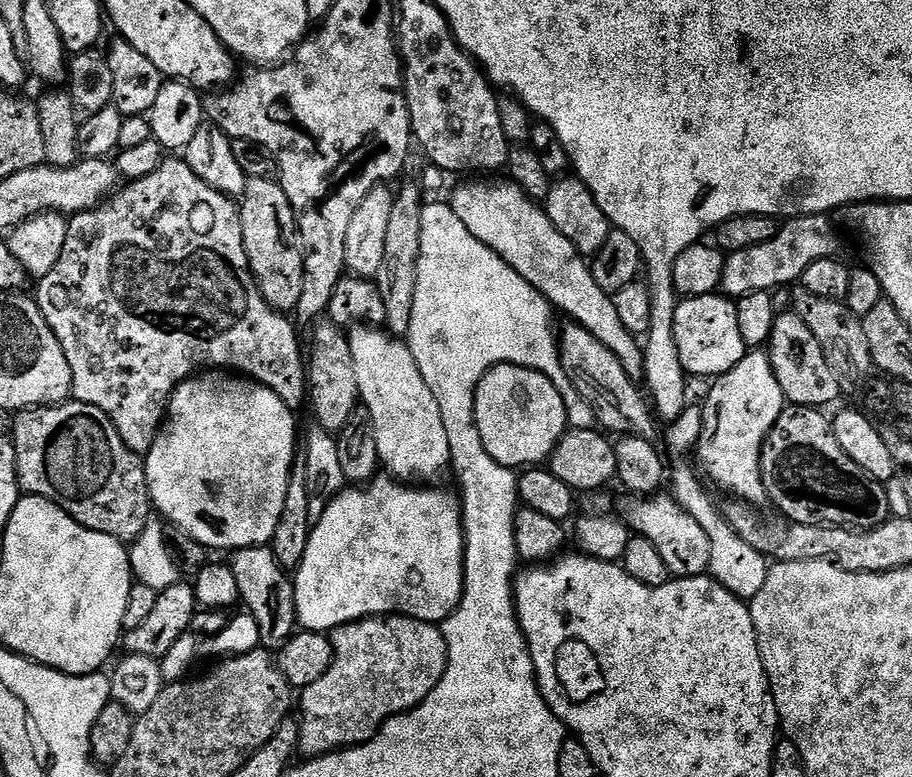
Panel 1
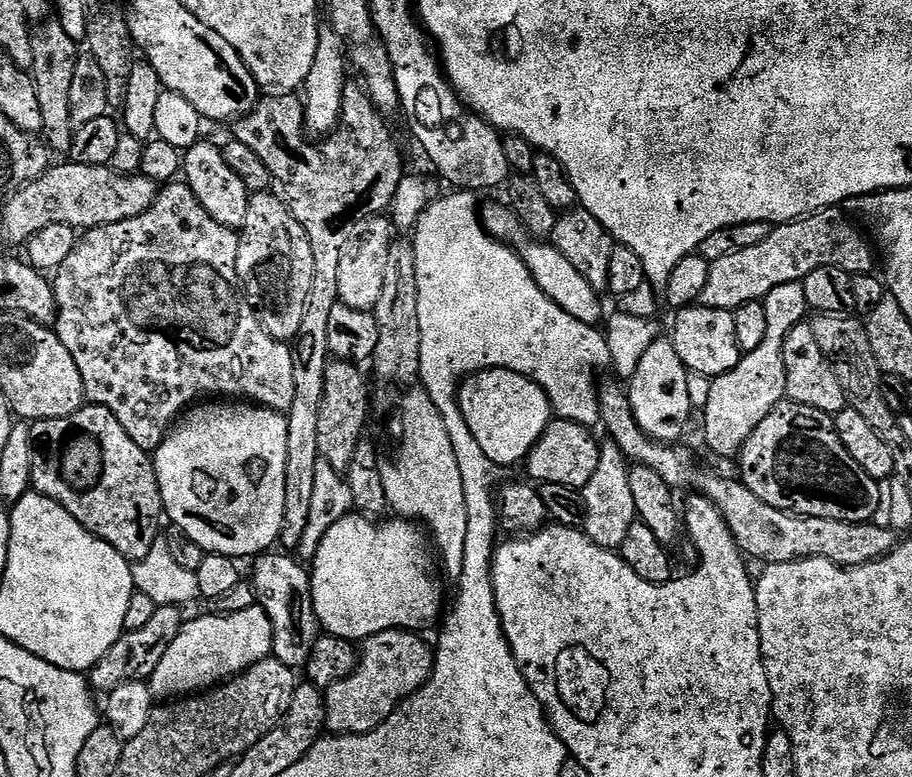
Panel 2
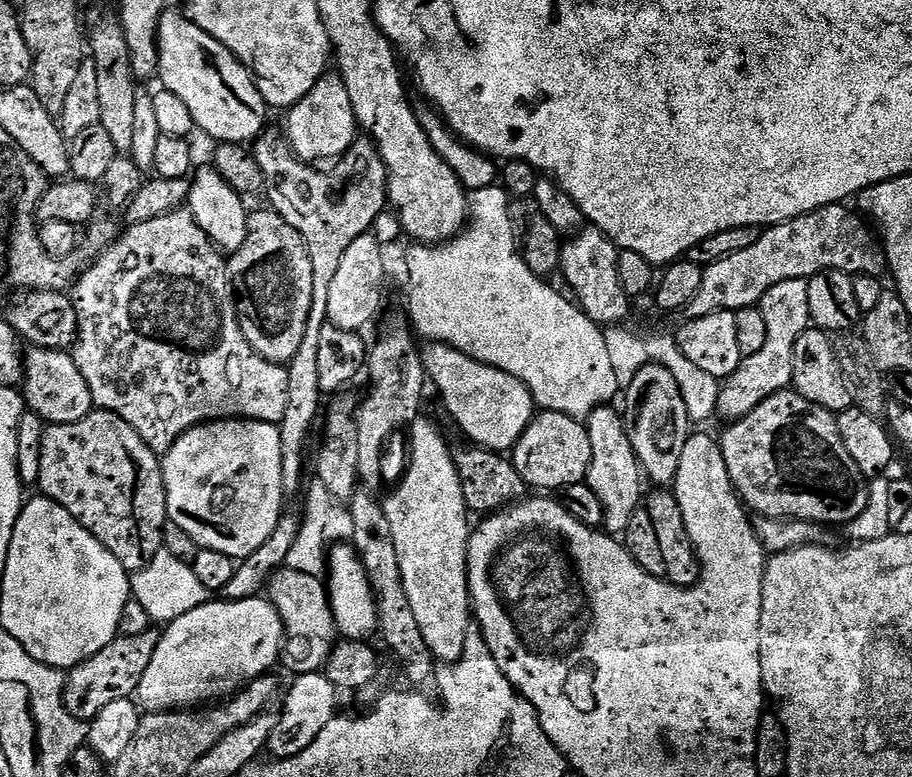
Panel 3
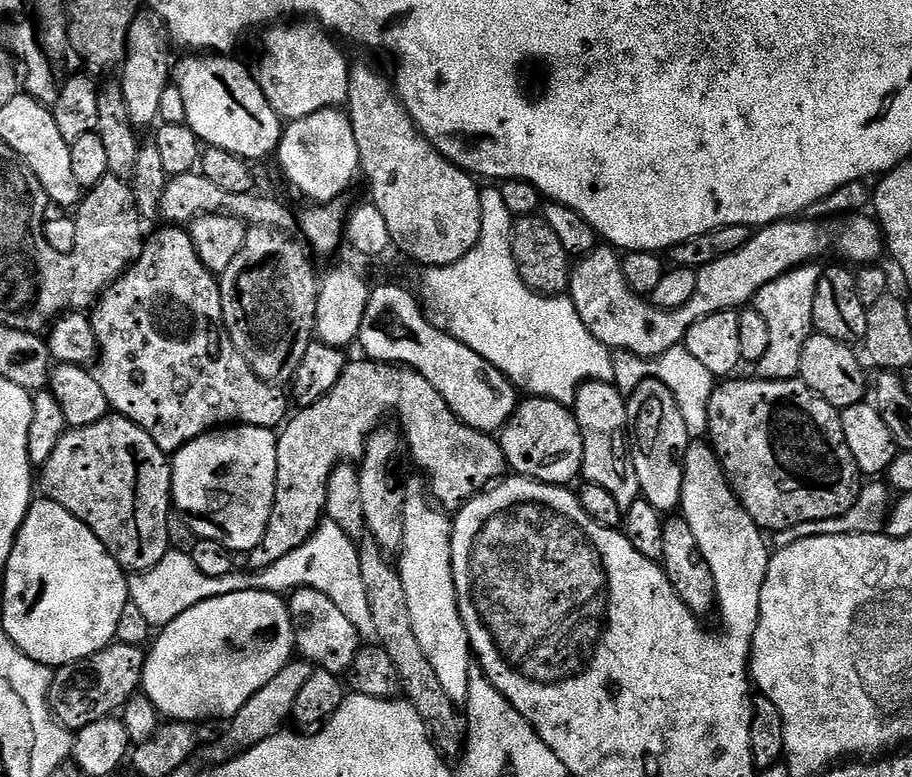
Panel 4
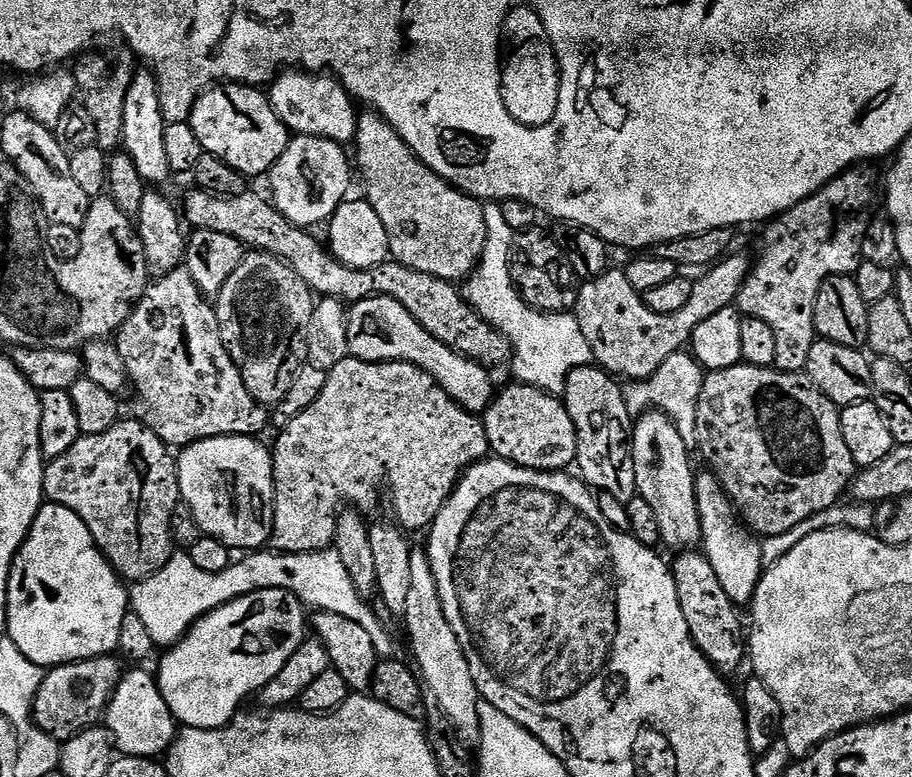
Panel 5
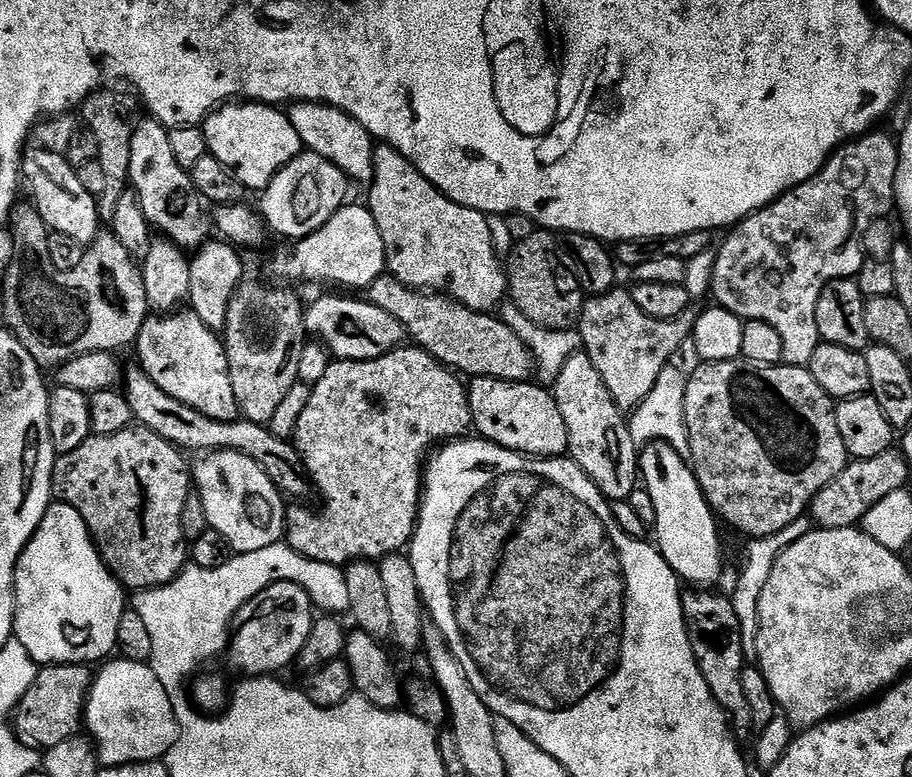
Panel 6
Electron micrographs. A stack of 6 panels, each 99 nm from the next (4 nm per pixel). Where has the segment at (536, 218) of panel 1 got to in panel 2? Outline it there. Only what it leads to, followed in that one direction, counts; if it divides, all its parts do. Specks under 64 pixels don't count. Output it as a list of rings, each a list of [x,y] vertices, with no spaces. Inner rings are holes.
[[[507,203],[488,204],[485,208],[483,205],[482,223],[490,236],[516,250],[522,263],[530,270],[534,282],[538,282],[540,289],[558,306],[562,306],[566,314],[578,318],[578,322],[594,325],[599,325],[605,319],[606,311],[604,312],[603,306],[600,305],[601,293],[598,289],[590,286],[590,282],[586,282],[586,278],[582,278],[582,274],[574,270],[569,259],[560,253],[551,242],[534,238]]]

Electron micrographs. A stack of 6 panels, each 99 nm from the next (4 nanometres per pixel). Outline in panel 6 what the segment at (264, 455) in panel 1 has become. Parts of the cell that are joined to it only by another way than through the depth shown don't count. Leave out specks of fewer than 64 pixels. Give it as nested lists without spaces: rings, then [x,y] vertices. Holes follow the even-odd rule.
[[[209,452],[203,457],[200,465],[194,468],[194,488],[205,507],[208,527],[218,530],[222,538],[232,547],[233,553],[253,552],[262,550],[271,544],[281,543],[284,534],[284,518],[286,504],[282,499],[282,493],[272,486],[272,480],[250,458],[246,458],[241,452]]]

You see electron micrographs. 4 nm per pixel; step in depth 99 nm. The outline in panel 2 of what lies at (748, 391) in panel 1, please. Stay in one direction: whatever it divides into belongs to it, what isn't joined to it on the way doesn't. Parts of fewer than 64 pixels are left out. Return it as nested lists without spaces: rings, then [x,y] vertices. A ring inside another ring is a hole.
[[[803,283],[774,286],[774,290],[764,296],[762,303],[766,310],[765,340],[755,350],[743,353],[734,370],[711,381],[709,401],[702,409],[704,440],[709,450],[720,456],[735,457],[746,438],[750,438],[754,426],[758,426],[758,422],[762,422],[762,418],[766,418],[766,414],[770,414],[770,410],[774,410],[774,406],[785,399],[786,366],[782,358],[784,339],[810,312]]]

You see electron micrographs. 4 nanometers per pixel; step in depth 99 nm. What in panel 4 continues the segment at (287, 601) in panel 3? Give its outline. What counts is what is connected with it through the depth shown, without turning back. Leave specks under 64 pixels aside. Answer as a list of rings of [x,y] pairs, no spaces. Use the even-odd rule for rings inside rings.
[[[313,588],[296,589],[287,597],[286,603],[292,619],[295,651],[321,672],[347,673],[362,647],[361,633],[350,622],[350,618],[346,618],[346,614],[342,614],[342,610],[338,610],[338,606],[326,598],[326,594]]]

